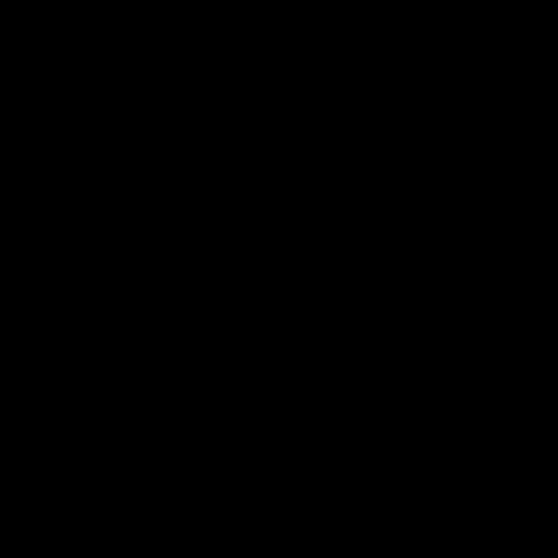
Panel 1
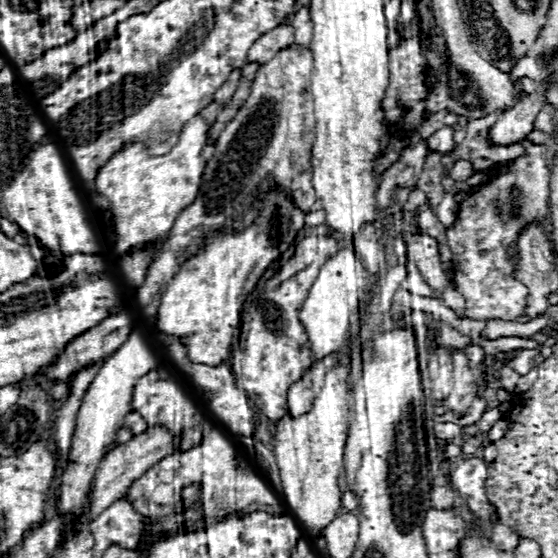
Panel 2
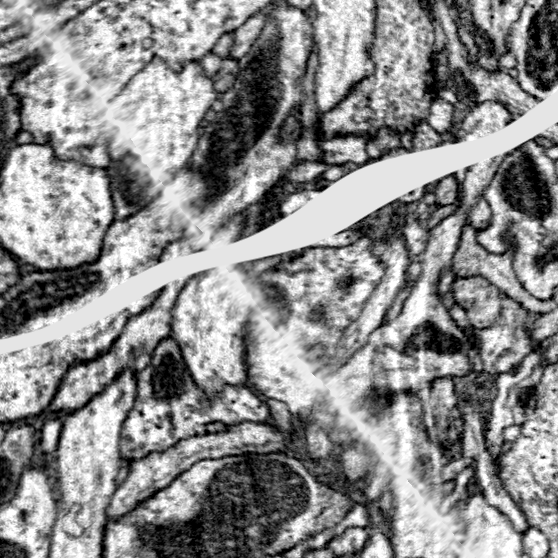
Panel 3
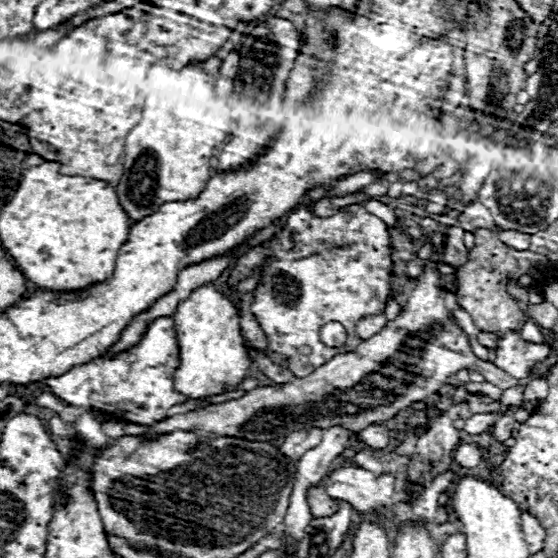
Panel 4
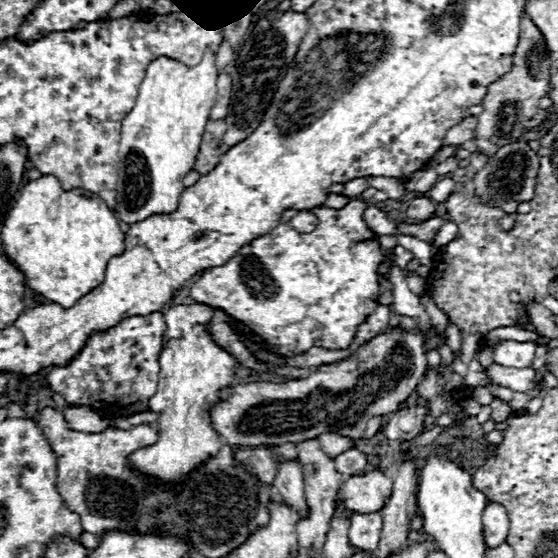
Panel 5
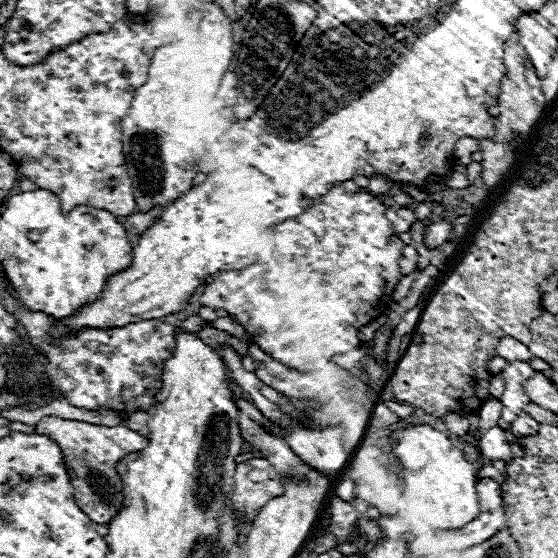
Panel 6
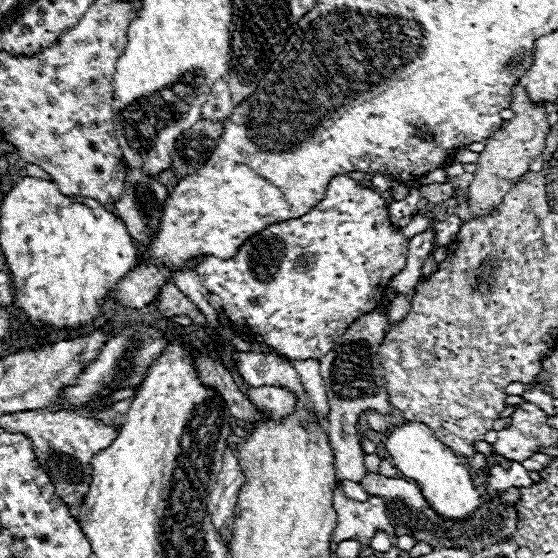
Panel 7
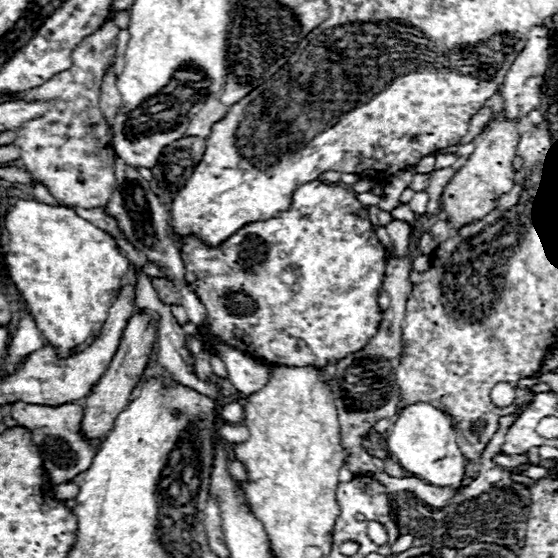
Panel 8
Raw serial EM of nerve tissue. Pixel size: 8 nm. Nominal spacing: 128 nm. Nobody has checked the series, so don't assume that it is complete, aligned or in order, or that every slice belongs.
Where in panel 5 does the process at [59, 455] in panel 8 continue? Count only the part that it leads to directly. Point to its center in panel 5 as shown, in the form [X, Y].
[215, 510]

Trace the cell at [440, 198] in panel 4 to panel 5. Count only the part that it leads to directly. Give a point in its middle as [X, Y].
[422, 208]

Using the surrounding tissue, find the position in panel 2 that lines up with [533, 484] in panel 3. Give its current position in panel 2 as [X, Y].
[518, 483]

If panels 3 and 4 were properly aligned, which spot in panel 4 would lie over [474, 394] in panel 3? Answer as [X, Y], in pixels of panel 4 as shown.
[485, 389]

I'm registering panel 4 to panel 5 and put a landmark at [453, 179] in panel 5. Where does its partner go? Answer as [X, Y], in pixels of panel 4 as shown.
[464, 184]

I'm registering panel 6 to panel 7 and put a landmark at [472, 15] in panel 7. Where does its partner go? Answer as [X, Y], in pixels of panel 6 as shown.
[460, 6]

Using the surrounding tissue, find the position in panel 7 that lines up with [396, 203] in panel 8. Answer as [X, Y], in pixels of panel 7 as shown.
[413, 206]

